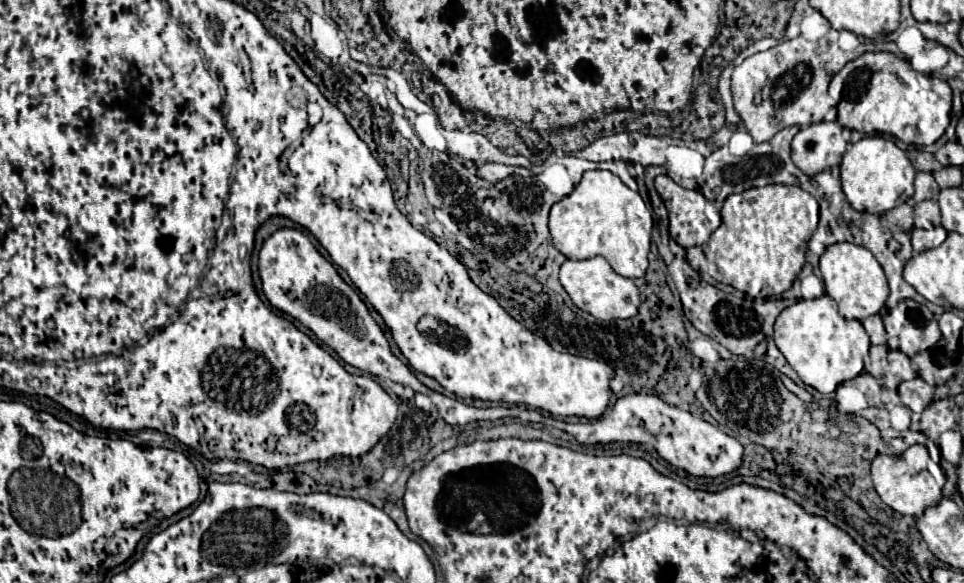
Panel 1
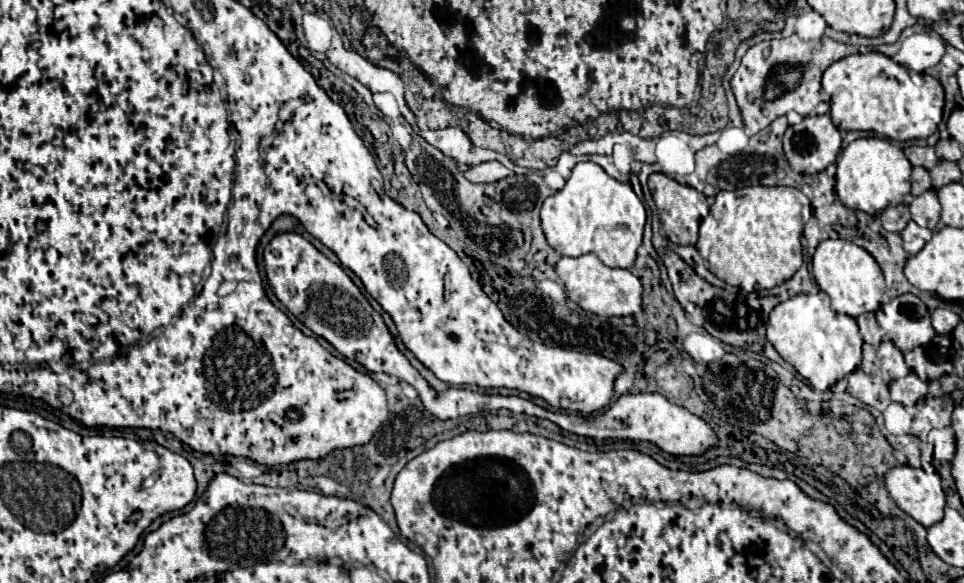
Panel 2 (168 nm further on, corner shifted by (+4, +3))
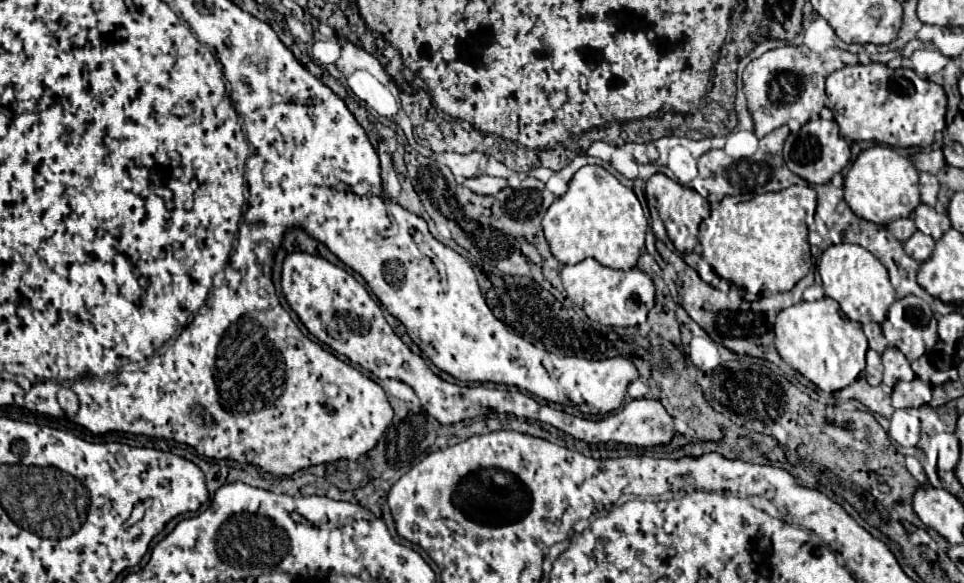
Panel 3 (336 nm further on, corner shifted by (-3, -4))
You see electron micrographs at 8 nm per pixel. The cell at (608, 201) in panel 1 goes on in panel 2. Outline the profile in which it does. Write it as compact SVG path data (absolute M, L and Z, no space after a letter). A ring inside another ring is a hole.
M580 162L566 186L544 202L540 220L548 244L558 254L576 258L592 252L610 268L632 268L636 250L642 244L646 210L630 184L614 180L594 162Z

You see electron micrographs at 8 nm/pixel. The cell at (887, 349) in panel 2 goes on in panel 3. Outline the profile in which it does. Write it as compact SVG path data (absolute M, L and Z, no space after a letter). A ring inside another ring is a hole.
M889 347L883 353L883 367L885 367L885 373L883 373L883 383L885 385L893 387L897 381L913 381L915 379L915 373L913 373L909 361L895 347Z

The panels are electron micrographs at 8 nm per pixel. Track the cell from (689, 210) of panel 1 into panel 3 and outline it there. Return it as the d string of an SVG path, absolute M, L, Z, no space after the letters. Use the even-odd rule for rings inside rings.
M657 173L653 175L647 185L645 185L645 191L647 191L647 197L655 197L655 207L665 223L665 229L669 233L669 239L673 241L675 249L679 253L693 253L693 251L699 251L699 239L697 239L697 231L699 231L699 223L709 217L709 201L703 199L697 191L689 189L689 187L683 187L675 181L671 181L667 175L663 173Z

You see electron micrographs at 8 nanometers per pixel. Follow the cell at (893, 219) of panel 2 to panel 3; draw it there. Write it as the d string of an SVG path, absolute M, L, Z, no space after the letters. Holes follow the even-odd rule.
M911 217L897 219L897 221L889 223L889 225L887 225L887 229L889 229L889 233L891 233L891 235L895 235L899 241L907 241L907 239L917 231L915 221L913 221Z

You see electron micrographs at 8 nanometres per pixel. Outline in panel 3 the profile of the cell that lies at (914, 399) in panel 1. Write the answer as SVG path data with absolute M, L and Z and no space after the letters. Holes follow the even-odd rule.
M915 377L909 383L899 383L893 387L893 407L895 409L909 409L909 407L921 407L931 401L931 385L923 383L919 377Z

